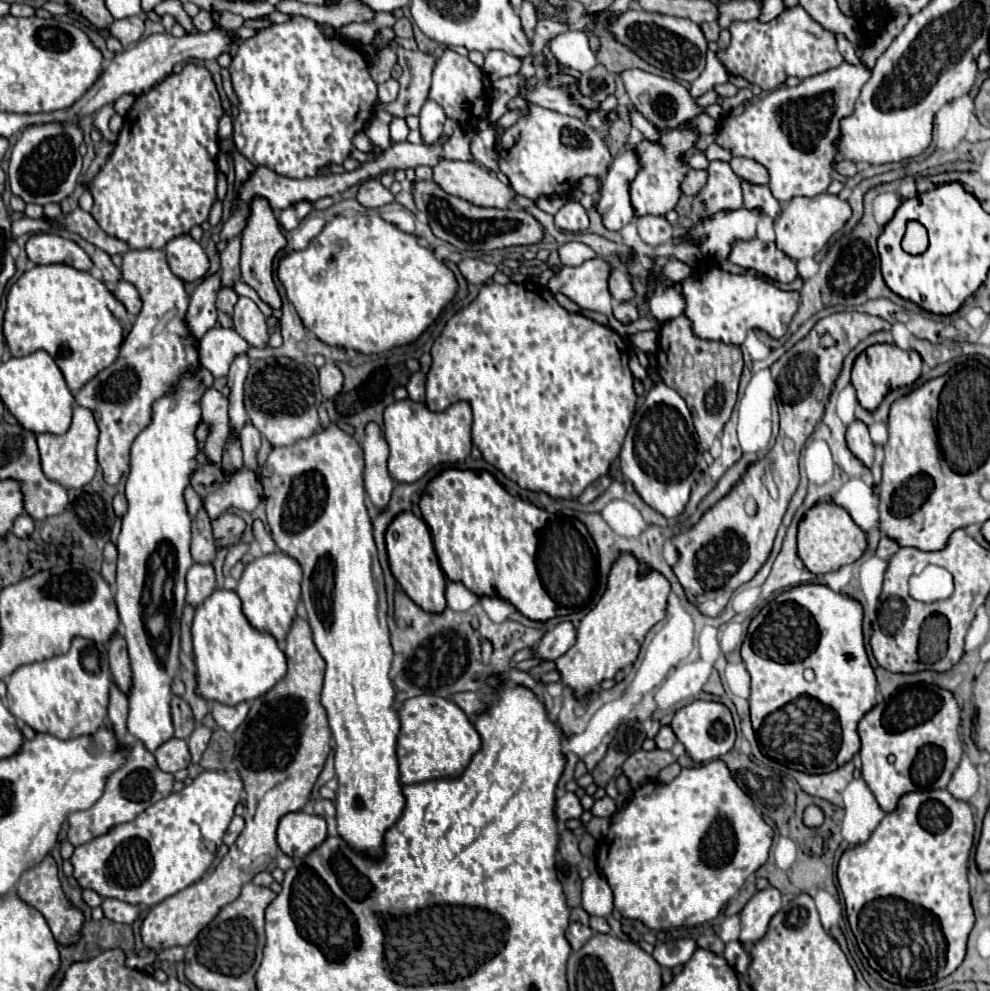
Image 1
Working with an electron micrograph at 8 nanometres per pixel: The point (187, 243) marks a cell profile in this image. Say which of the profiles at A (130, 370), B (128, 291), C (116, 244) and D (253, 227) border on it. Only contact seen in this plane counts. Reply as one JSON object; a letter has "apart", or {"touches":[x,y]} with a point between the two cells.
{"A":{"touches":[170,268]},"B":"apart","C":"apart","D":"apart"}

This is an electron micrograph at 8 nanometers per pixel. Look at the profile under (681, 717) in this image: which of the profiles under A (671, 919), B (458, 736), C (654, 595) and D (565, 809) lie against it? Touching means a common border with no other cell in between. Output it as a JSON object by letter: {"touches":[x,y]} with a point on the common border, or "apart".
{"A":{"touches":[709,760]},"B":"apart","C":"apart","D":"apart"}

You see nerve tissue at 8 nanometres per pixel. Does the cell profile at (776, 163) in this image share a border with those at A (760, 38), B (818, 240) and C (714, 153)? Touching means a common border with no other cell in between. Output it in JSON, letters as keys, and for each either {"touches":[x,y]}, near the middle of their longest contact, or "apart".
{"A":{"touches":[822,72]},"B":{"touches":[805,196]},"C":{"touches":[724,148]}}

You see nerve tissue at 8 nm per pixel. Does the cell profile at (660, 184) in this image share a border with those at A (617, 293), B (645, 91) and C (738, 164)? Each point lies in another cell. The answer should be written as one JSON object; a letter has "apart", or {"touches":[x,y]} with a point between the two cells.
{"A":"apart","B":{"touches":[670,129]},"C":"apart"}

